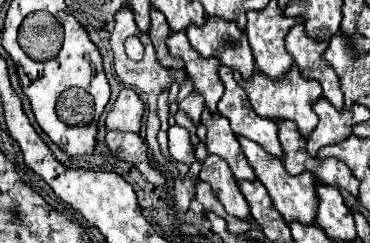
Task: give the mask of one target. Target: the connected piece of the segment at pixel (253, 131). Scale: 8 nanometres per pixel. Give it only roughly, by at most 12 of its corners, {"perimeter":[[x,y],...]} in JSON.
{"perimeter":[[226,65],[218,111],[236,135],[282,159],[278,125],[258,117]]}

